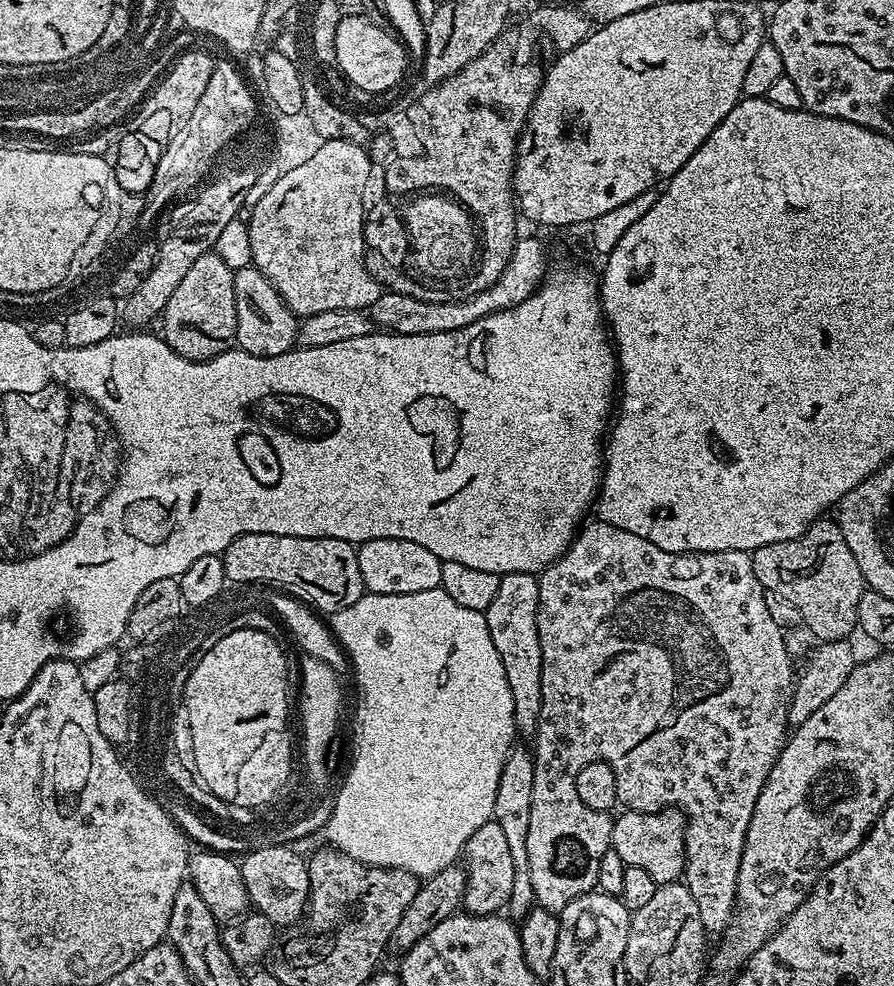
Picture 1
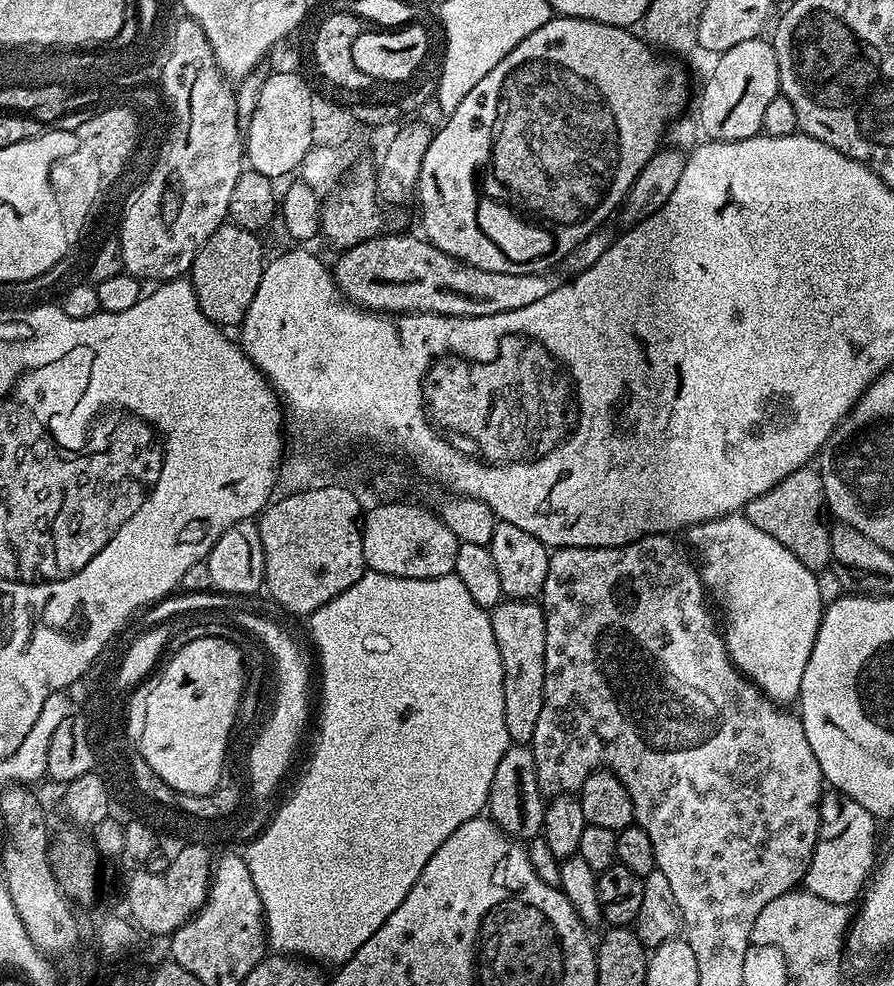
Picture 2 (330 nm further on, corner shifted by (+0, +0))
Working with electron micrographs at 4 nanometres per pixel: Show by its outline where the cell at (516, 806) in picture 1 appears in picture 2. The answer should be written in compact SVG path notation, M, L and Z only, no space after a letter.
M535 599L531 600L509 600L496 605L490 612L492 618L492 629L494 630L494 642L498 642L498 654L502 658L502 670L504 671L504 701L506 702L506 730L509 741L518 744L528 744L534 734L534 726L538 726L538 714L542 714L542 702L546 690L546 618L543 607Z

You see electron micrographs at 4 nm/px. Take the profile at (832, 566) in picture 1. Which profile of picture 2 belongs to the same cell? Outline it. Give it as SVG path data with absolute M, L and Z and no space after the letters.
M805 466L782 478L782 482L766 490L766 494L753 498L743 508L742 515L754 522L758 530L766 530L770 538L778 538L778 542L782 542L782 546L786 546L786 550L790 550L790 554L802 562L802 566L819 570L832 564L830 528L827 523L824 525L825 508L824 487L819 471L815 467Z

